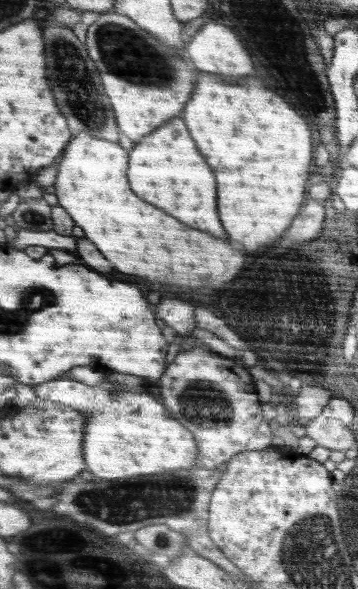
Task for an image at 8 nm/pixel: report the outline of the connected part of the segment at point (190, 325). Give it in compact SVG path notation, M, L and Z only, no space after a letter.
M168 298L158 304L158 318L164 320L170 328L174 328L182 338L188 338L188 334L196 328L194 310L196 308L190 302Z

